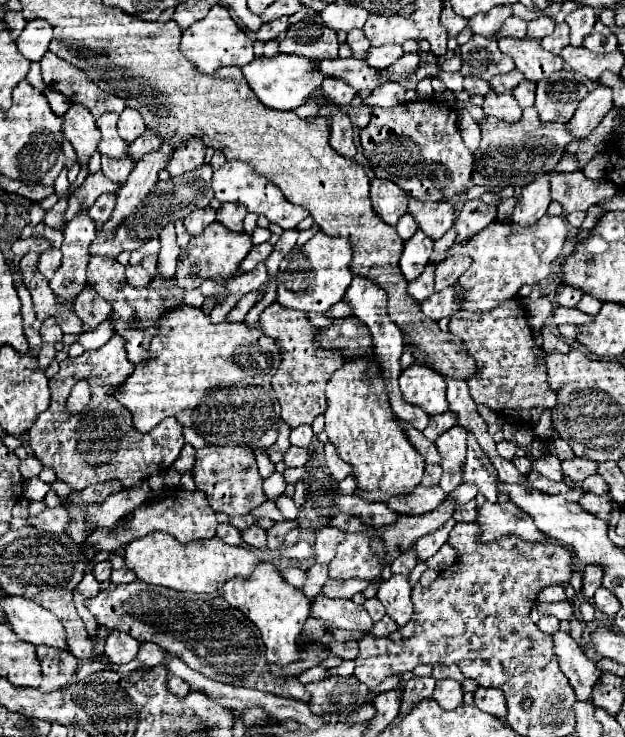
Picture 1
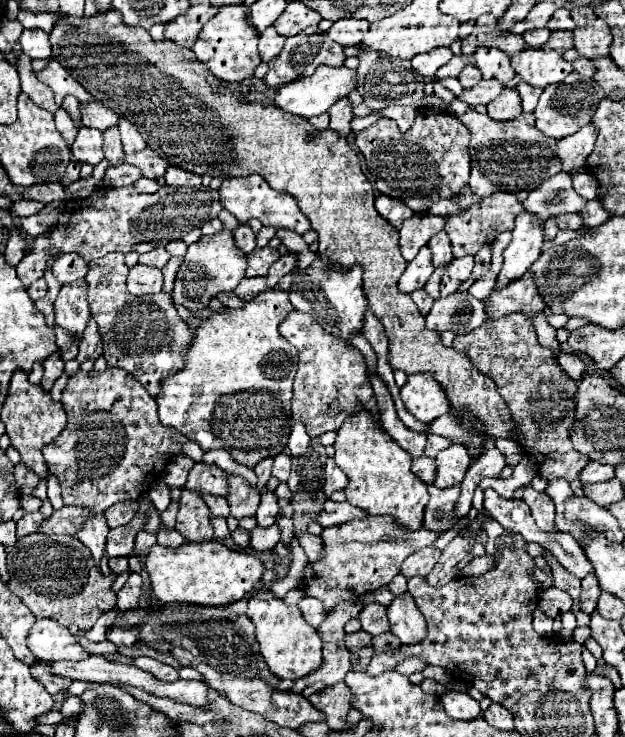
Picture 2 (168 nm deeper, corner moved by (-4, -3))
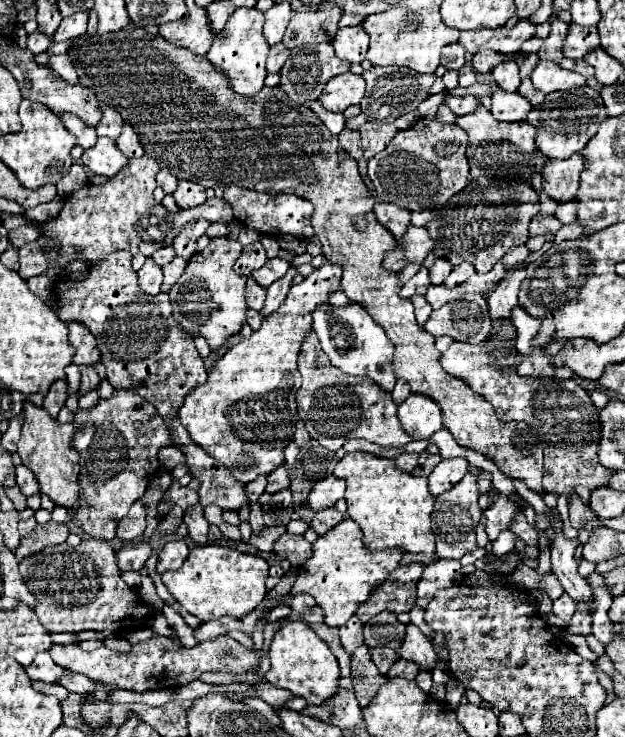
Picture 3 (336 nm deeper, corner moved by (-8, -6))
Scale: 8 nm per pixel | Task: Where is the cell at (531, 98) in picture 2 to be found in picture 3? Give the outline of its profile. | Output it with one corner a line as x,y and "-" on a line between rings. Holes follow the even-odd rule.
524,78
524,80
522,80
522,84
520,84
520,88
518,88
518,94
522,94
524,98
528,98
534,106
544,100
544,94
534,88
534,84
532,84
530,78

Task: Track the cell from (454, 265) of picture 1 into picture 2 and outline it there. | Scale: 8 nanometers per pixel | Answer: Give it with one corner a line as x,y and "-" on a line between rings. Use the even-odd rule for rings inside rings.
462,257
462,259
456,259
454,263
448,265
444,277
442,277
442,283
440,283
440,293
442,297
446,295
452,295
458,291
458,287
470,277
474,269
474,257

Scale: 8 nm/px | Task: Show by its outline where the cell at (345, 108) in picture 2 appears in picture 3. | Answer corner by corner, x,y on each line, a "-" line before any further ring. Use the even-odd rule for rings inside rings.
344,128
342,132
340,132
340,144
342,144
342,148
358,162
360,158
362,158
362,144
360,144
360,132
354,132
354,130
348,130
348,128

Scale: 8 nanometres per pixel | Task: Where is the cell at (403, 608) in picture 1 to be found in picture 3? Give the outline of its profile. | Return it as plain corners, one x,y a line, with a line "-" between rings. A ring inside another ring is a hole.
414,624
406,626
406,638
404,638
404,644
398,650
398,654
408,662
416,662
422,670
428,670
428,672
438,662
438,656
432,648
432,642

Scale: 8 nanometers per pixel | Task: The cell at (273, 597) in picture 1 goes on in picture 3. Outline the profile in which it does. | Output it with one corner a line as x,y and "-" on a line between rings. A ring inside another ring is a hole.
282,622
270,644
272,668
264,678
276,688
286,688
294,696
304,698
308,704
324,704
338,692
340,666
328,644
306,622

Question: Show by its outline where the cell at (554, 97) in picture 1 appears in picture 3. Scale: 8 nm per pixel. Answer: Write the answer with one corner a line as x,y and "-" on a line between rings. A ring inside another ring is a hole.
588,84
584,88
548,94
542,104
534,106
528,112
526,122
536,126
536,146
540,148
540,152
544,152
544,156
548,156
550,160
566,160
568,156
580,152
588,144
588,140
596,136
600,122
606,118
608,114
600,98
598,86

